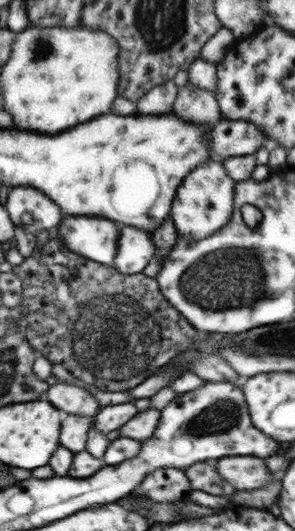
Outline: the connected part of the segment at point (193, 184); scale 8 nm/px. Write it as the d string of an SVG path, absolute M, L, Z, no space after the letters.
M213 157L207 163L199 165L191 172L191 177L183 182L179 197L175 197L172 218L179 238L201 241L213 232L222 229L233 215L233 185L235 180L227 173L221 159Z

